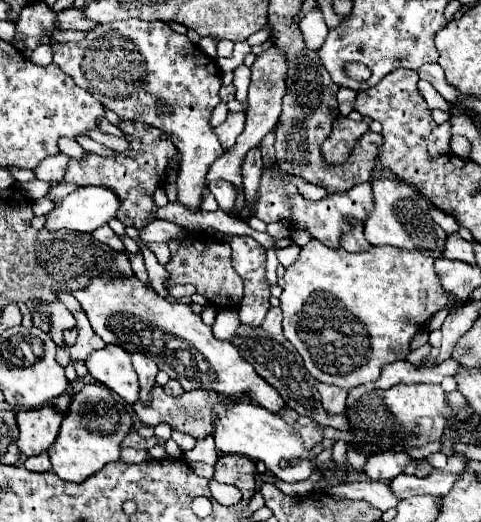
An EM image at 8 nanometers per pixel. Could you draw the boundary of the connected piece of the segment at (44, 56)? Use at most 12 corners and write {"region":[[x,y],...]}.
{"region":[[38,45],[30,61],[34,65],[52,63],[52,47]]}

